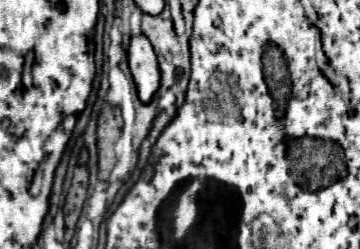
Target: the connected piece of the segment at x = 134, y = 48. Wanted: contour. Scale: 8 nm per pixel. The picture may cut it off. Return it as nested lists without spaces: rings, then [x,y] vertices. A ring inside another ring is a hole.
[[[144,34],[132,36],[128,46],[128,66],[142,102],[150,102],[160,86],[160,70],[150,40]]]

